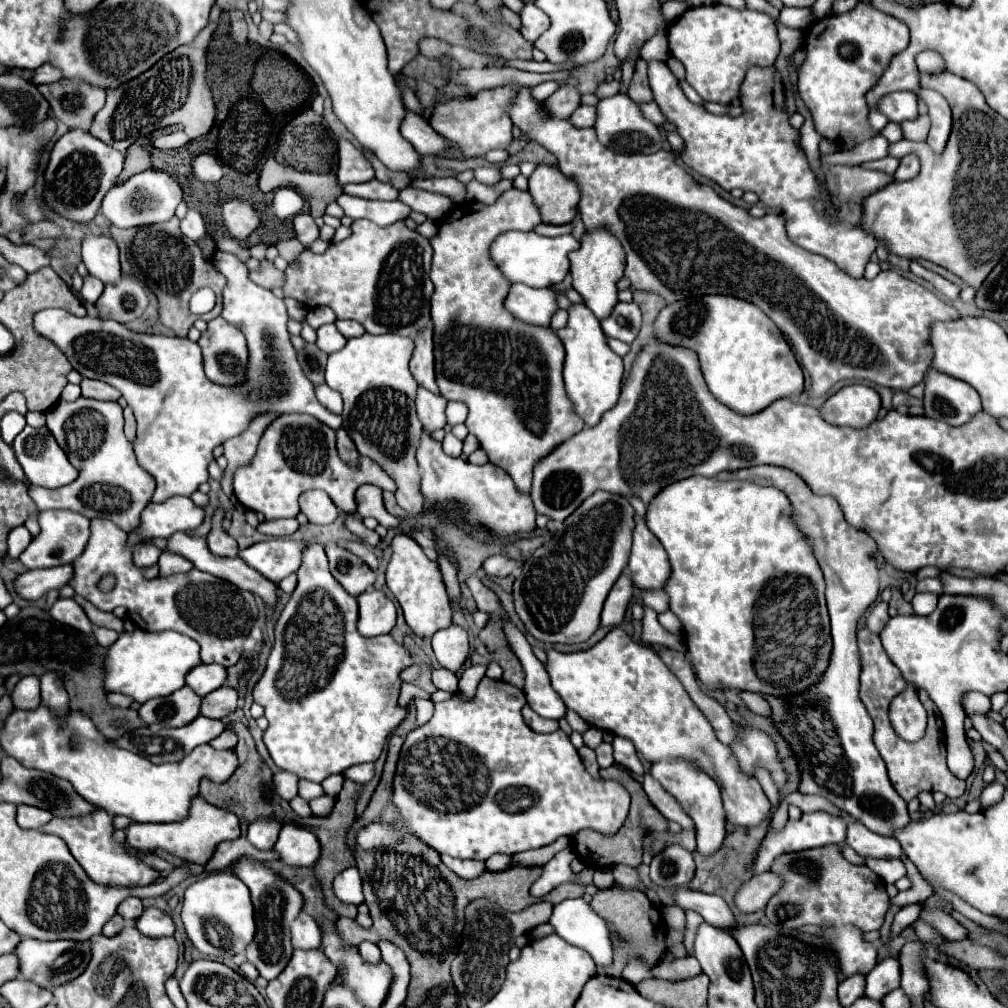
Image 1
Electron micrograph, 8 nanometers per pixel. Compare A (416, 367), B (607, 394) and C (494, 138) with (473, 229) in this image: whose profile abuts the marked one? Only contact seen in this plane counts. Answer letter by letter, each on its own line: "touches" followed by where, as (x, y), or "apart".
A: touches (434, 360)
B: touches (564, 382)
C: apart

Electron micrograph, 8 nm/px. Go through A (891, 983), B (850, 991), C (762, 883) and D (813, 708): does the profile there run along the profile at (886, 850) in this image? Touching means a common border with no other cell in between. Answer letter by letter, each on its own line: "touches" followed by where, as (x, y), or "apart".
A: apart
B: apart
C: apart
D: touches (869, 828)

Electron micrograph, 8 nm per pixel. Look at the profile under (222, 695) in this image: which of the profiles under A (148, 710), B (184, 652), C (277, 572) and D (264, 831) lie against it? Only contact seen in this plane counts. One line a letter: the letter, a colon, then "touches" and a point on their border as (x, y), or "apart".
A: touches (200, 705)
B: apart
C: apart
D: apart

